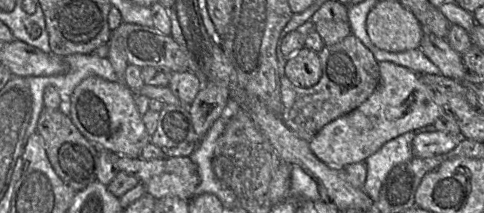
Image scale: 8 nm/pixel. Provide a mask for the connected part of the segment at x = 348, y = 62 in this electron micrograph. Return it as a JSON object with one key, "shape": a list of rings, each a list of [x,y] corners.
{"shape":[[[350,34],[334,45],[325,45],[318,52],[321,78],[310,88],[297,87],[286,77],[281,77],[281,120],[299,138],[310,141],[328,123],[364,103],[376,90],[380,81],[379,62],[372,52],[354,35]]]}

